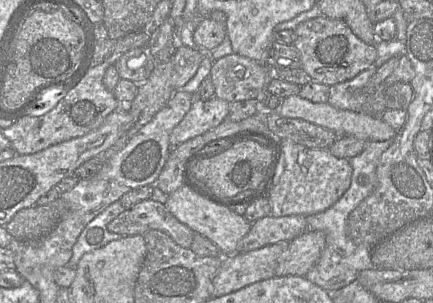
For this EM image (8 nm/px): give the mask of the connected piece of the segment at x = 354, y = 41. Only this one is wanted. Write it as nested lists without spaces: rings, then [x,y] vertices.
[[[317,17],[298,25],[294,33],[292,45],[300,55],[302,69],[313,81],[328,86],[354,78],[373,66],[377,57],[376,47],[358,38],[348,25],[339,19]]]

